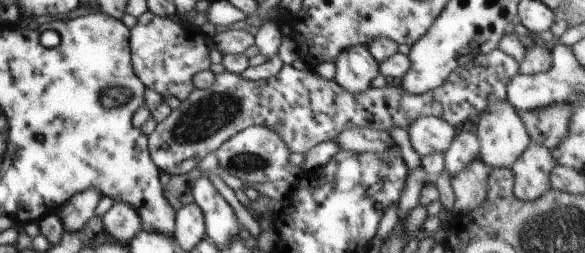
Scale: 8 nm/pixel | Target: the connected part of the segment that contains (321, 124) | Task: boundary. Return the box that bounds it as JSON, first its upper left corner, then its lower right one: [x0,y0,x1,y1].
[148,64,514,176]

